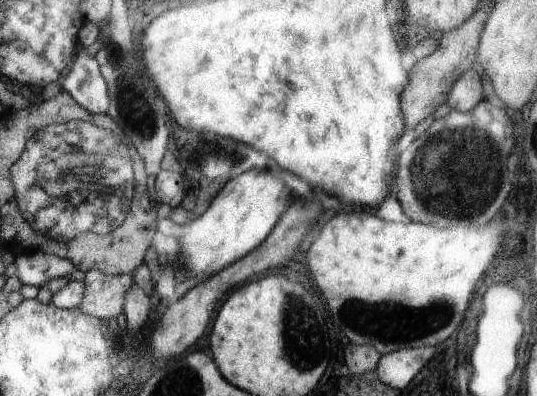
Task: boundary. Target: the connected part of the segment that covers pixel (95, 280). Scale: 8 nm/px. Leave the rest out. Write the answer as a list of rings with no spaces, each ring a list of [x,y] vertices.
[[[91,269],[84,278],[85,294],[81,310],[103,321],[118,322],[123,319],[126,294],[135,284],[131,273],[110,275]]]

